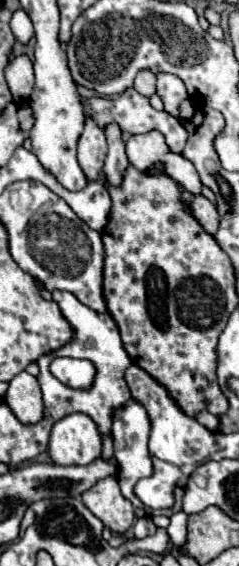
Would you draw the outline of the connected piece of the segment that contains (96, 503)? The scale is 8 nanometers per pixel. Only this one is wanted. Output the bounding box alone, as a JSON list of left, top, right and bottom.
[81,476,135,534]

